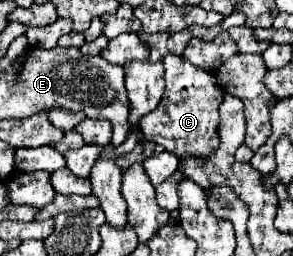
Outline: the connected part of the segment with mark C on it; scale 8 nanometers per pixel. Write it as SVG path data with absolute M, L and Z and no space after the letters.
M169 54L163 58L163 64L167 88L155 112L149 112L141 120L141 132L145 140L161 144L167 152L173 152L179 158L209 156L219 146L219 104L225 94L211 72L189 64L189 60L185 60L183 56Z

